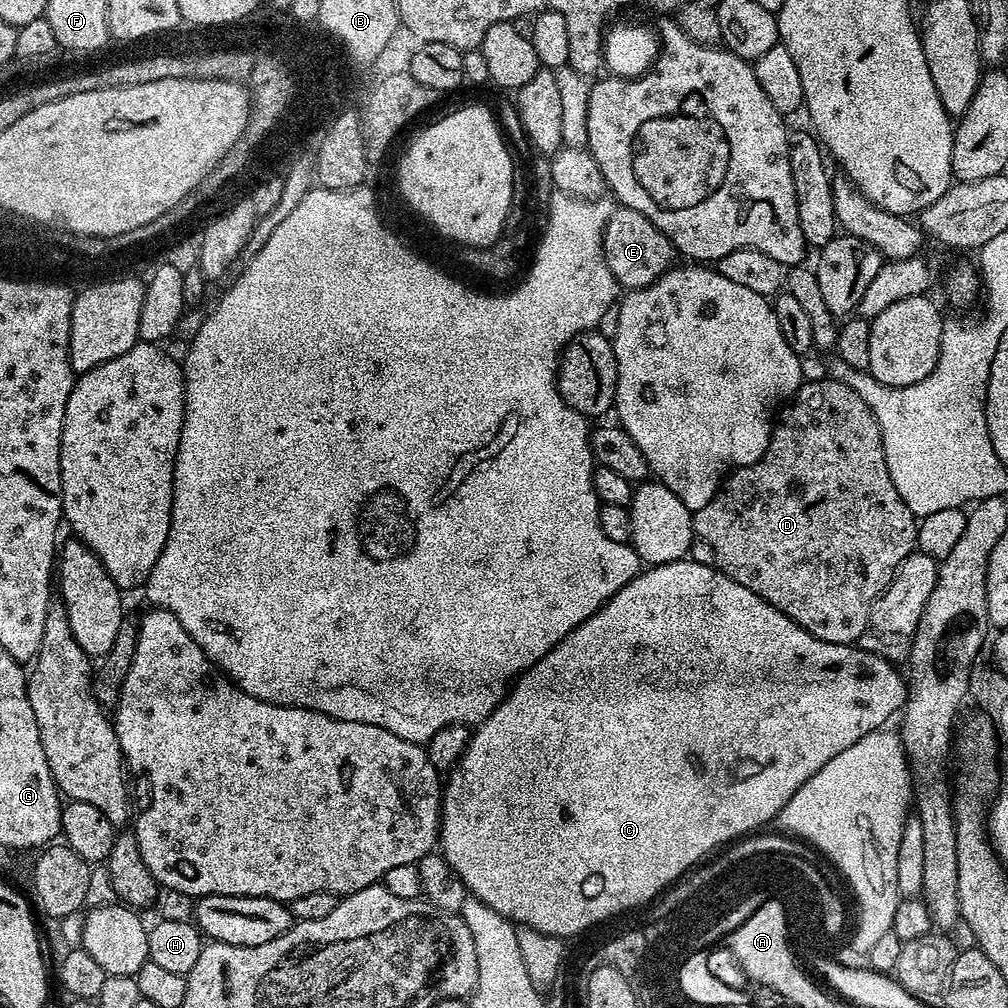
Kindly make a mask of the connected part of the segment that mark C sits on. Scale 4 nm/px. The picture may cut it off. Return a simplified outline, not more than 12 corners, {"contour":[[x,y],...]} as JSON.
{"contour":[[715,566],[509,687],[444,860],[569,938],[908,700]]}

